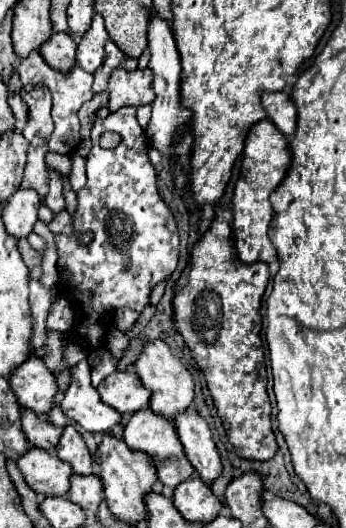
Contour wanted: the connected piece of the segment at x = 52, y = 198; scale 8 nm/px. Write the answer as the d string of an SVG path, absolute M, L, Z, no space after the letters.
M49 169L49 193L43 199L45 205L53 211L59 213L65 209L65 197L63 197L63 175L61 173L53 173L53 169Z

